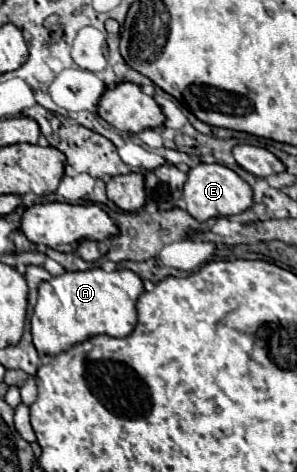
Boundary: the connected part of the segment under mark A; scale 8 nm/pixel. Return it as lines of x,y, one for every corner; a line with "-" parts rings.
88,269
88,271
74,271
54,277
50,281
40,283
38,303
32,315
32,339
38,351
46,355
58,355
76,343
82,343
94,335
110,335
110,337
126,337
132,333
136,325
136,299
144,293
144,285
140,277
130,269
116,269
106,273
104,269

